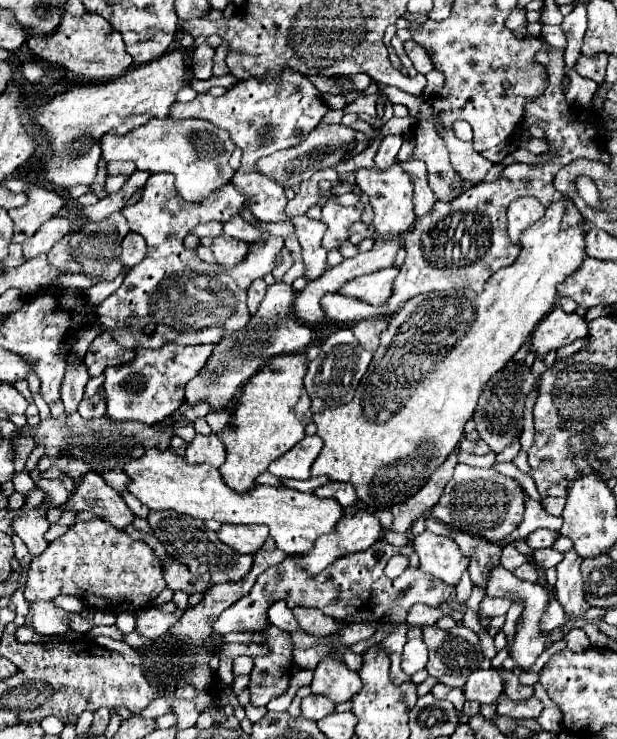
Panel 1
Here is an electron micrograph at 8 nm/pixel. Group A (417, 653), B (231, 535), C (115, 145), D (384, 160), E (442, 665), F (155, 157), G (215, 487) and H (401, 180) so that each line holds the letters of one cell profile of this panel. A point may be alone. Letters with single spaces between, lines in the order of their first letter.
A
B
C F
D
E
G
H

